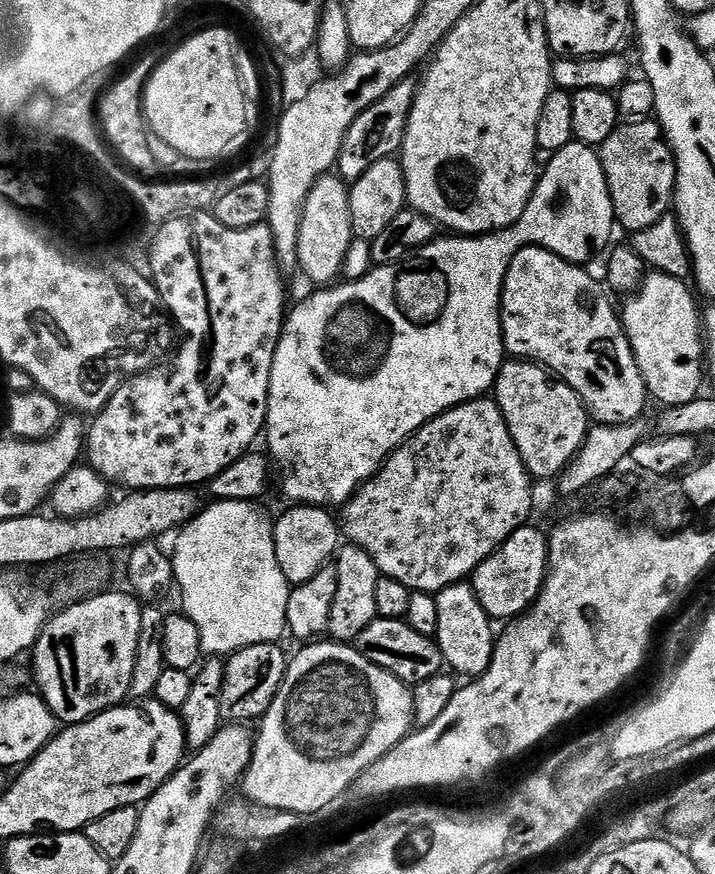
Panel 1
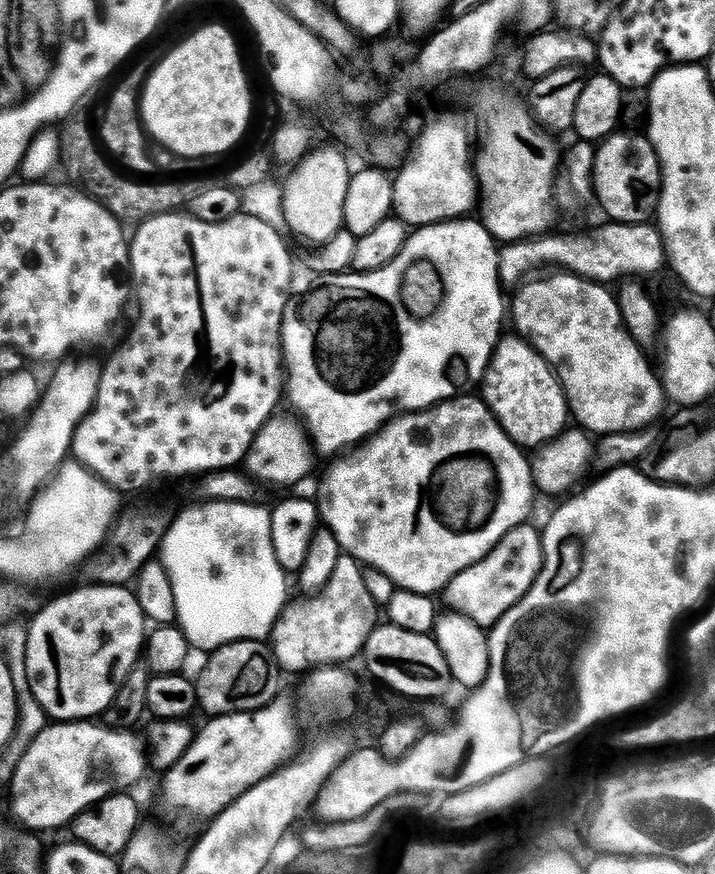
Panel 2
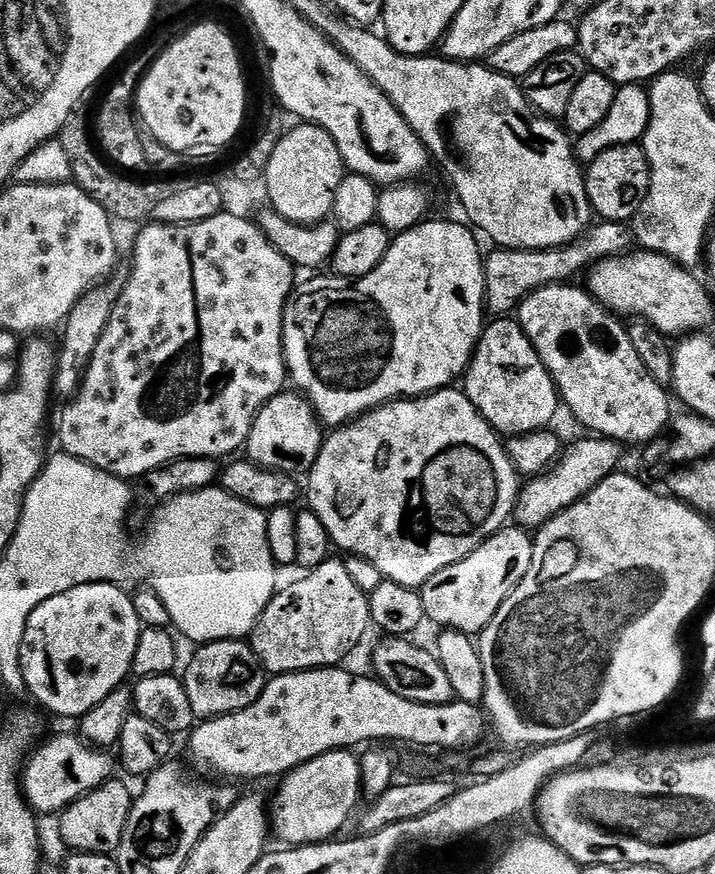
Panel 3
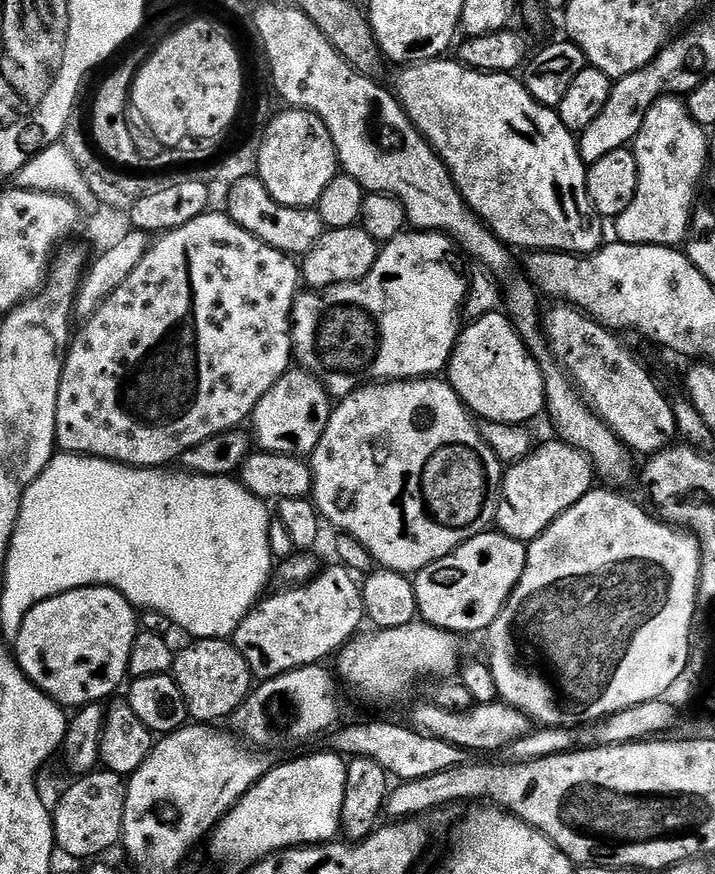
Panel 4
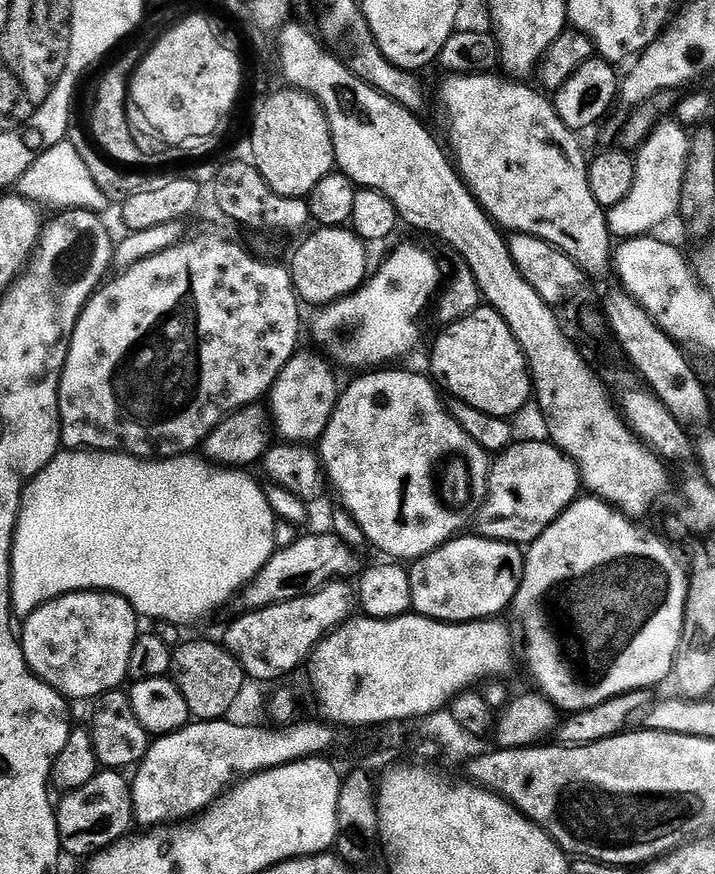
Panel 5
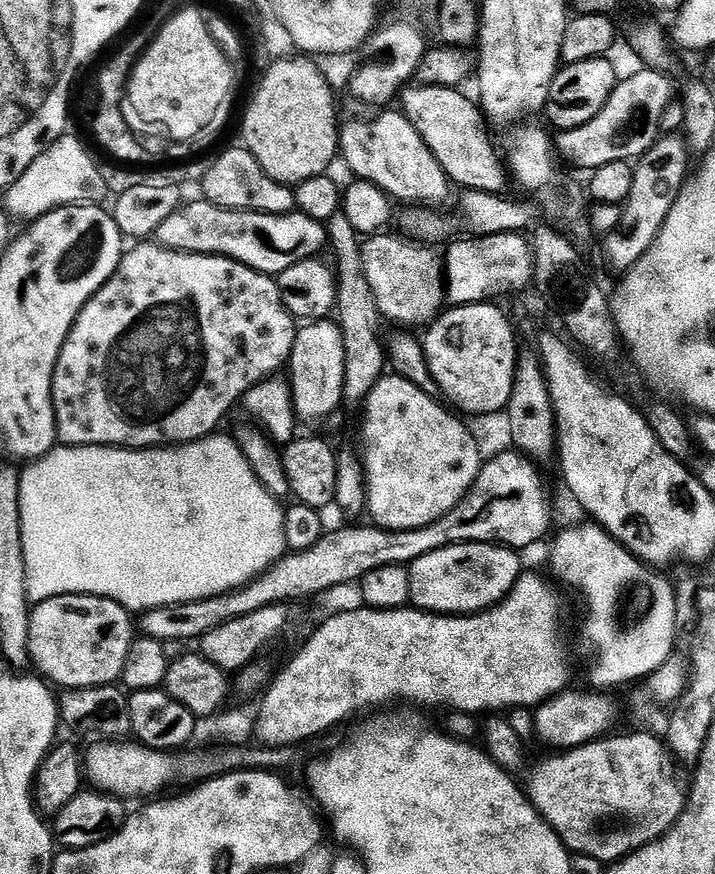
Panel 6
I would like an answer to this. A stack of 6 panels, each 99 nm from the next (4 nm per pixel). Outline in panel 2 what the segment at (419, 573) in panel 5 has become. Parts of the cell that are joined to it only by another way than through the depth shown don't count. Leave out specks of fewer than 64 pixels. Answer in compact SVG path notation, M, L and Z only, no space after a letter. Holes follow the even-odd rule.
M531 523L520 524L482 562L462 570L448 584L446 597L447 607L472 619L477 626L492 630L502 617L520 601L534 586L544 564L544 541L539 527L532 528Z

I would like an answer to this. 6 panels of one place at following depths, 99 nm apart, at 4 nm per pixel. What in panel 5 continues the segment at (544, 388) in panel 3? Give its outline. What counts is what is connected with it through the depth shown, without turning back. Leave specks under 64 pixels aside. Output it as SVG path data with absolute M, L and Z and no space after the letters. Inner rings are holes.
M481 306L453 324L443 325L439 331L432 344L431 375L441 385L444 383L455 399L474 406L474 410L505 418L512 418L530 404L534 389L528 360L510 326L493 308Z

